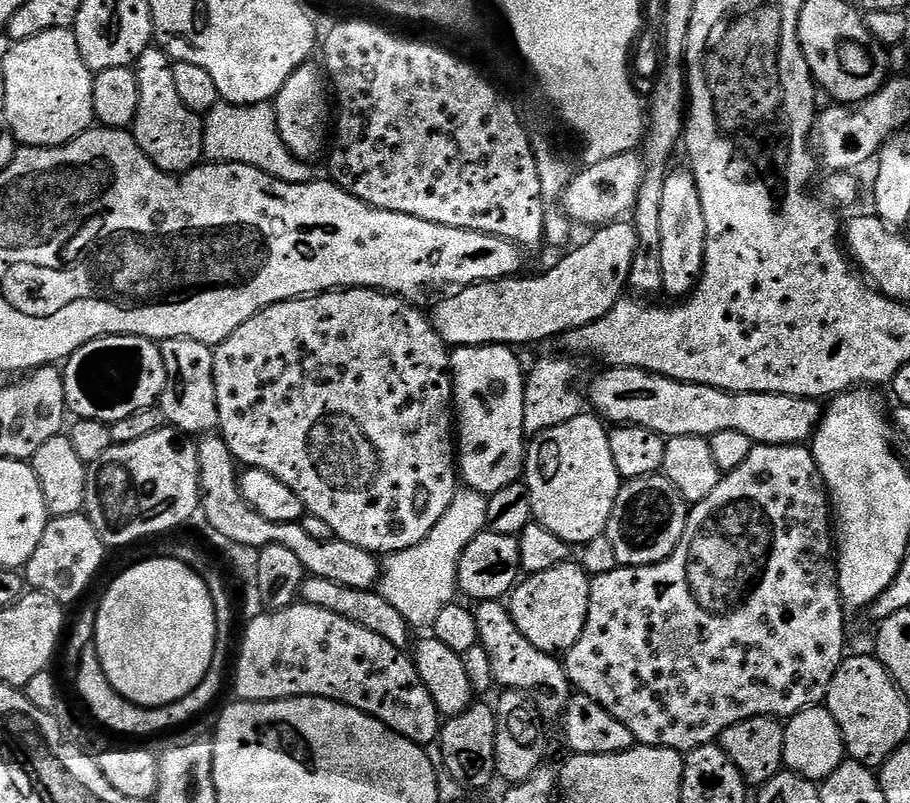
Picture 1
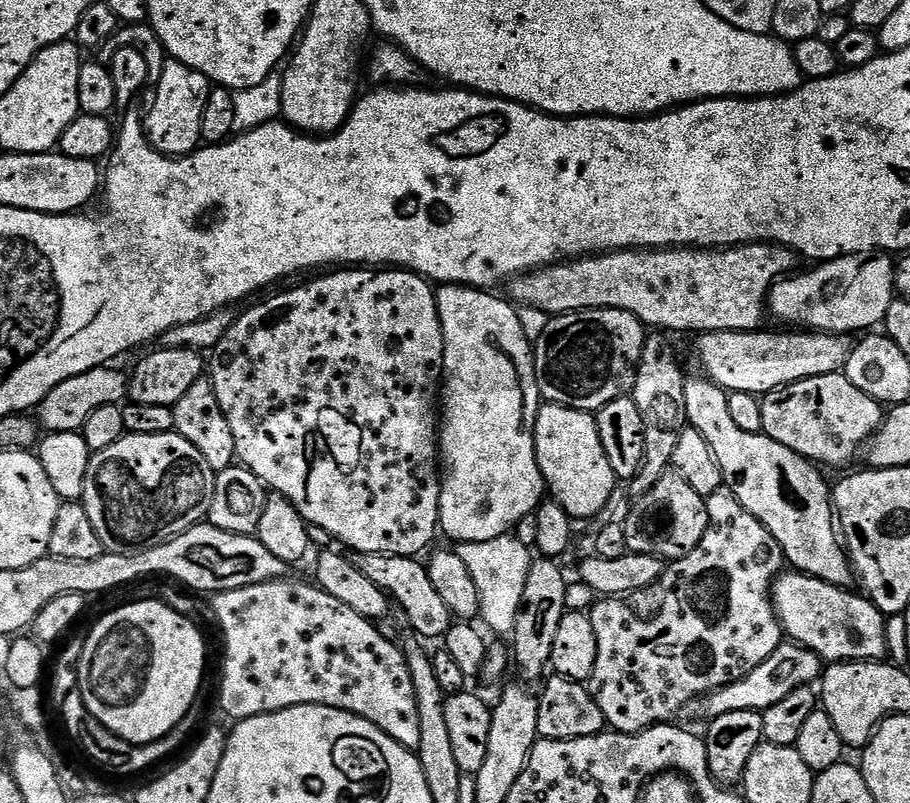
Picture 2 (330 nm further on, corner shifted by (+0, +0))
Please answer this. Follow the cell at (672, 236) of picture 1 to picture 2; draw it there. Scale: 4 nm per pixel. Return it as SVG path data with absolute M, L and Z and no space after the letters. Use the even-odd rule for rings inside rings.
M685 379L685 418L691 428L706 438L710 450L714 450L714 458L722 466L724 488L774 534L785 561L795 571L851 589L854 573L848 553L838 539L830 484L824 481L820 473L823 471L813 461L790 450L790 446L775 444L759 432L741 430L730 414L728 393L713 380L699 379Z

